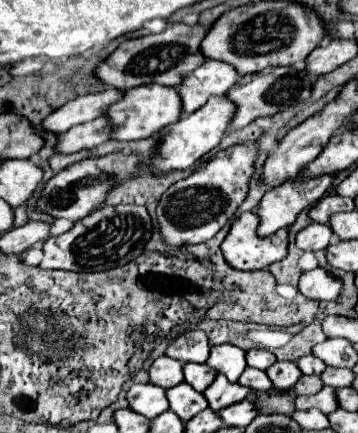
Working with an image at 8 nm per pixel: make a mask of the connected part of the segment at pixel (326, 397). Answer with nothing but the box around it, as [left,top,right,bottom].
[296,388,338,414]

